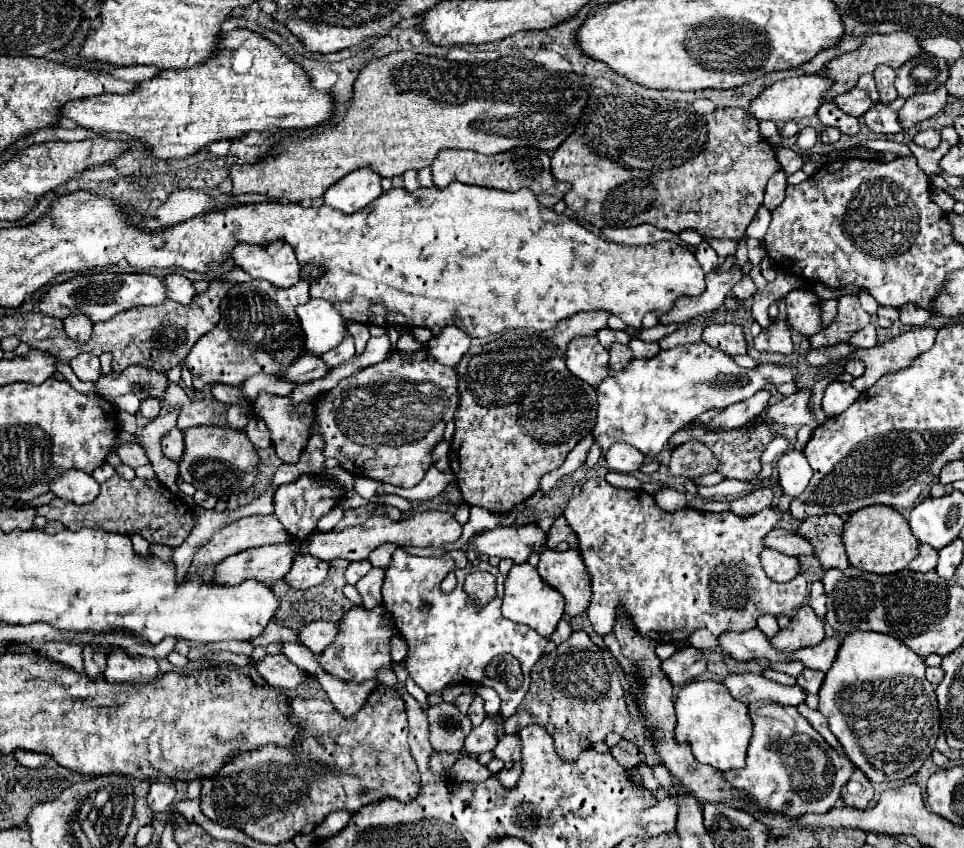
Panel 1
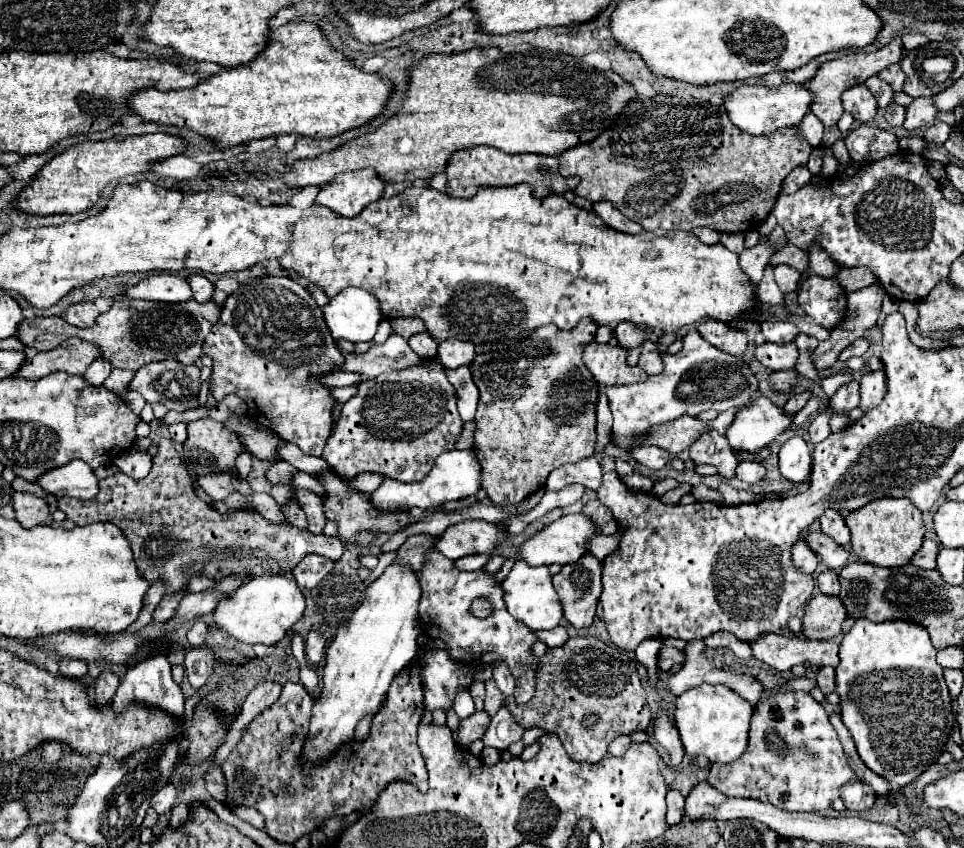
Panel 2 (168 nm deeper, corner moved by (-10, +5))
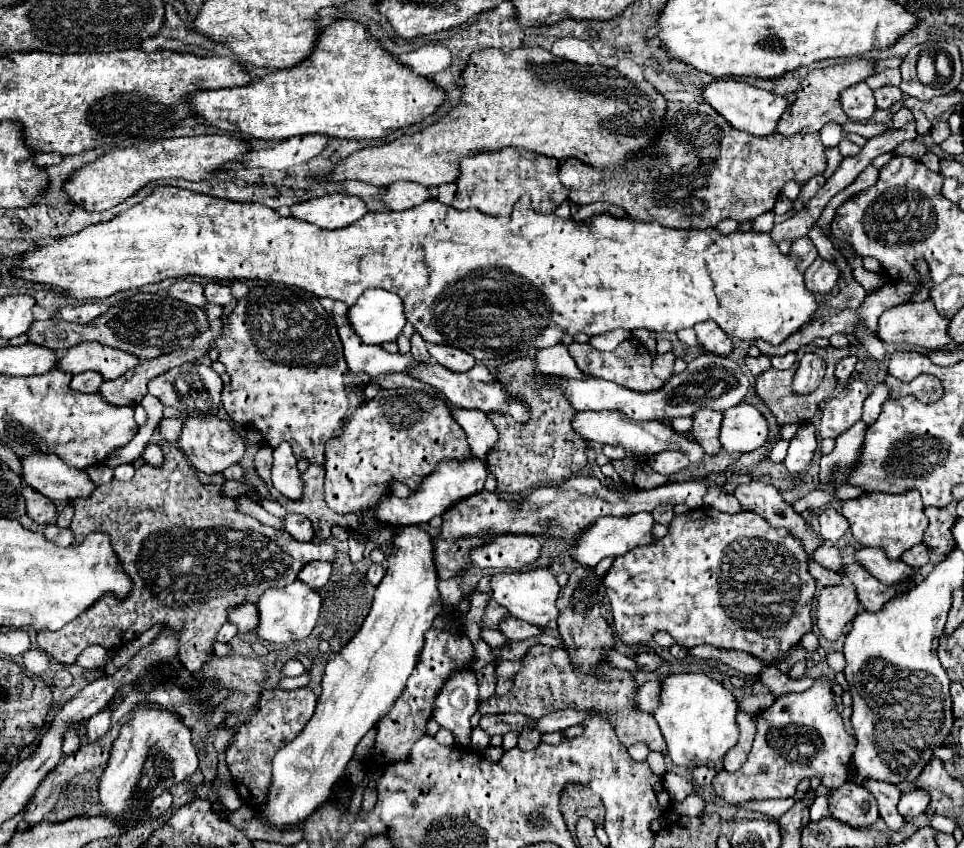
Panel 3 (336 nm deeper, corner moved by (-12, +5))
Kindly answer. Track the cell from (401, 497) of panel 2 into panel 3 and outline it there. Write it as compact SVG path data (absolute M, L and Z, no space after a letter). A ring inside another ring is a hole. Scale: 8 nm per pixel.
M468 458L466 462L446 460L446 462L438 464L434 474L430 474L428 478L422 480L420 488L416 492L412 492L410 498L402 500L402 498L396 498L392 494L386 496L380 502L380 506L376 508L376 518L380 522L392 524L392 526L410 526L410 524L430 522L434 516L444 514L450 506L454 506L462 498L468 498L470 494L482 492L484 482L486 482L486 466L482 460L478 460L478 458Z

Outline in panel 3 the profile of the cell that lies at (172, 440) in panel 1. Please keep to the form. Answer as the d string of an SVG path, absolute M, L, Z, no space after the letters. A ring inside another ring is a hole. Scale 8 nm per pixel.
M162 418L160 426L160 436L164 442L176 442L178 440L178 434L182 430L182 420L176 420L176 418Z

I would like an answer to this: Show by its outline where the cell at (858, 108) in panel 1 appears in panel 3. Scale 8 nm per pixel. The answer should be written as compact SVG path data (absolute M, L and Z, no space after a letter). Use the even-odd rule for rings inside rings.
M864 82L846 88L840 94L840 102L842 102L842 108L848 114L848 118L858 120L858 122L868 120L874 114L874 110L876 110L872 90Z

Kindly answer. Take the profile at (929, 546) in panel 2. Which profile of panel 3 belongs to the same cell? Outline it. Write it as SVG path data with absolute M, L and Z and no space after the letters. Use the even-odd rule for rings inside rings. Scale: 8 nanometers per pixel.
M916 544L914 548L906 550L902 554L902 562L906 562L908 566L912 566L916 570L922 568L924 564L928 564L928 550L926 550L926 546L924 544Z

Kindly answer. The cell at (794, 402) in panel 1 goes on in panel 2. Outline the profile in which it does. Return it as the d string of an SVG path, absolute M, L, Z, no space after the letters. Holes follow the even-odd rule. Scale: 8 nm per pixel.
M760 396L752 400L752 406L748 406L748 410L740 410L740 414L736 414L736 422L728 426L726 438L732 450L756 452L762 446L770 444L778 434L788 430L792 422L792 414L786 414L784 408Z

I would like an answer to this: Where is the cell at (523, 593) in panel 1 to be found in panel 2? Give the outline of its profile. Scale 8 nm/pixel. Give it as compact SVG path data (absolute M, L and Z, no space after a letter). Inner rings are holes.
M518 560L512 568L512 572L502 582L504 588L504 602L508 612L522 620L532 630L552 630L562 622L564 610L560 604L560 598L552 586L552 574L548 572L548 566L532 568L524 560Z

